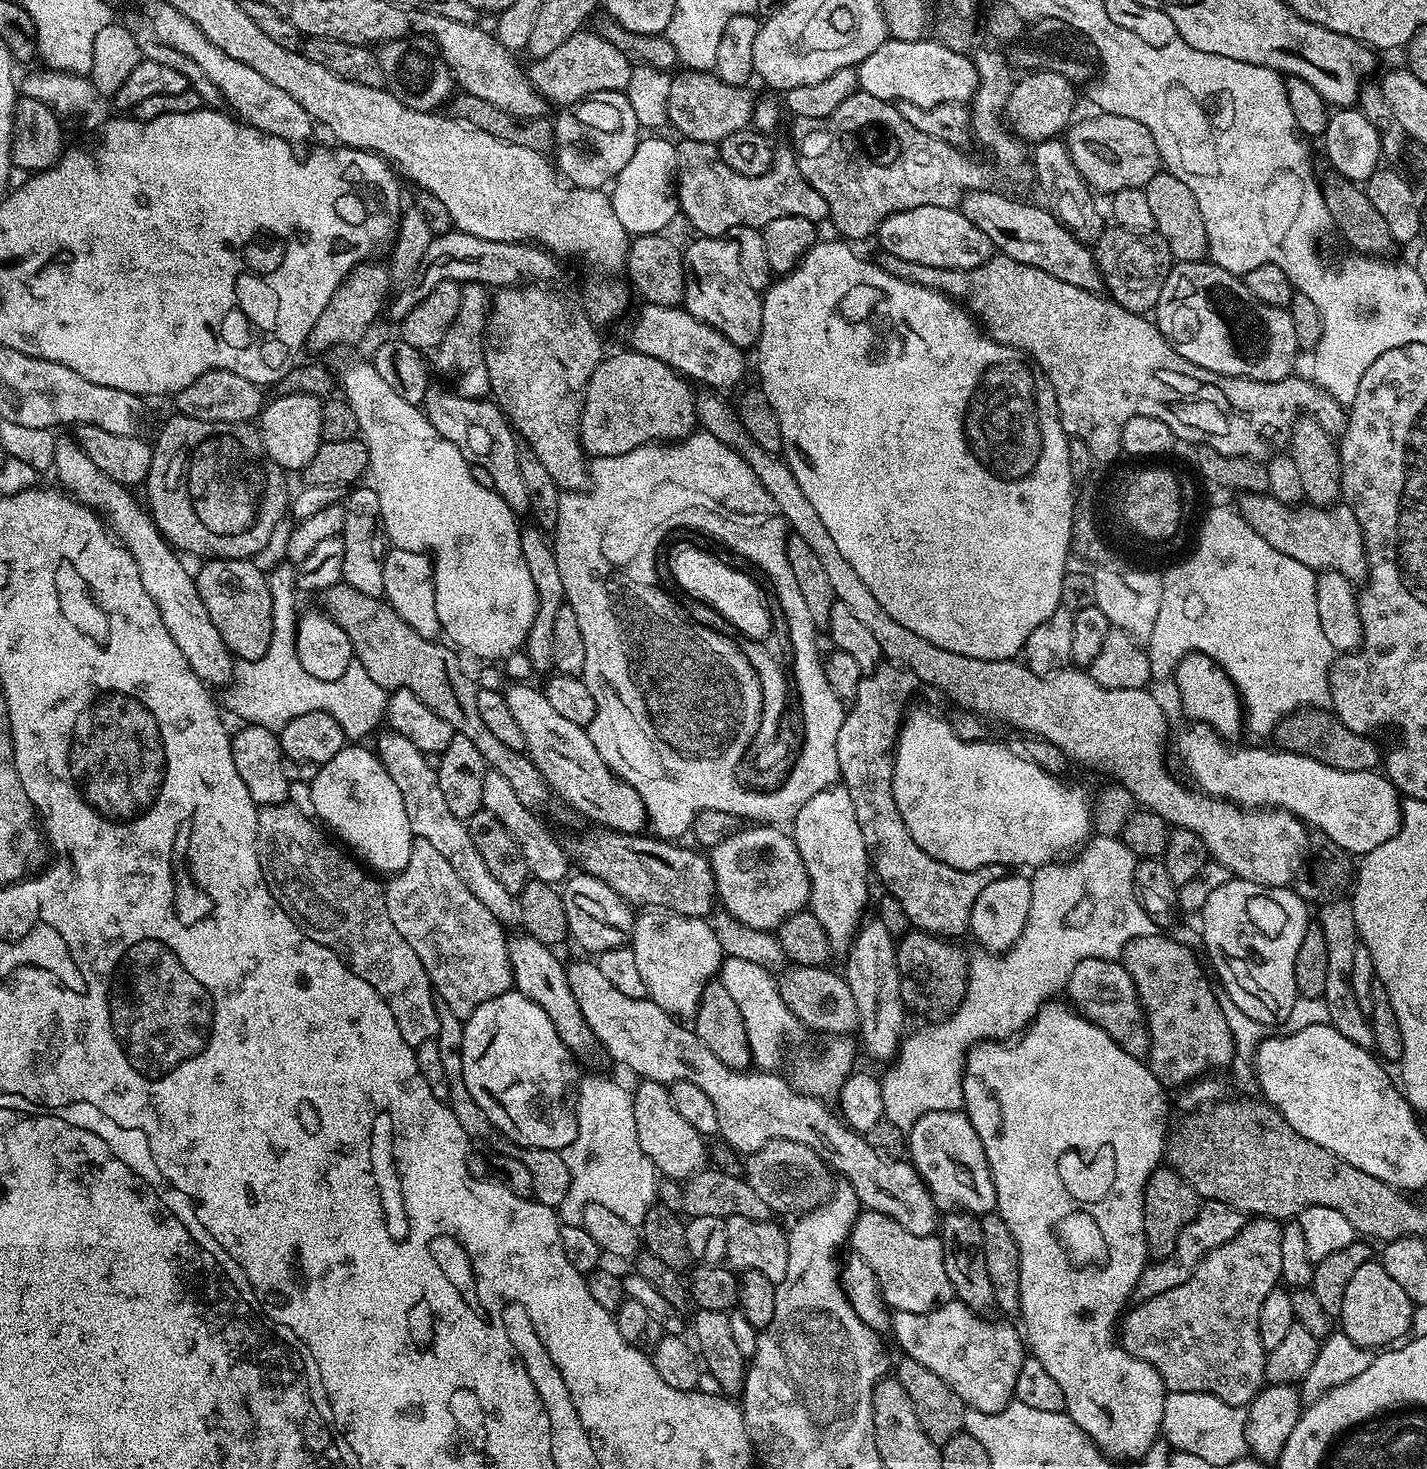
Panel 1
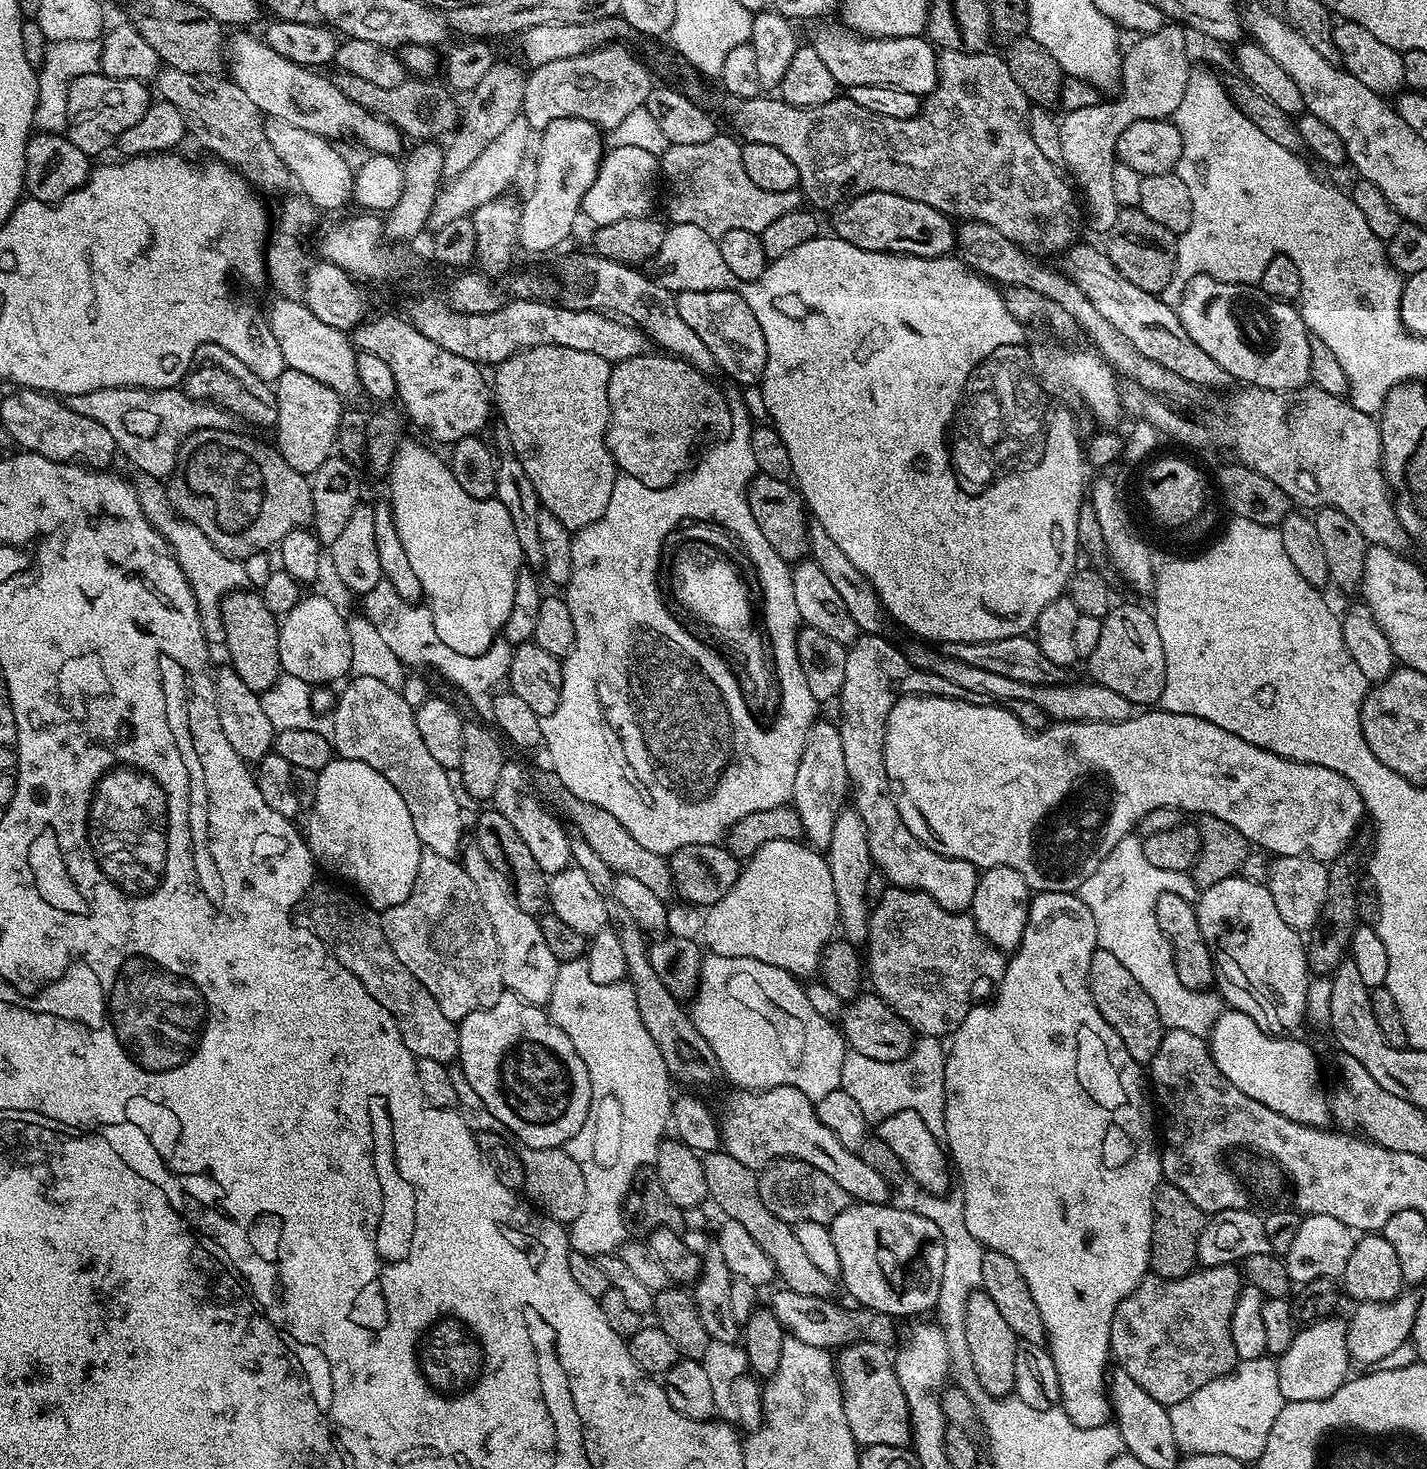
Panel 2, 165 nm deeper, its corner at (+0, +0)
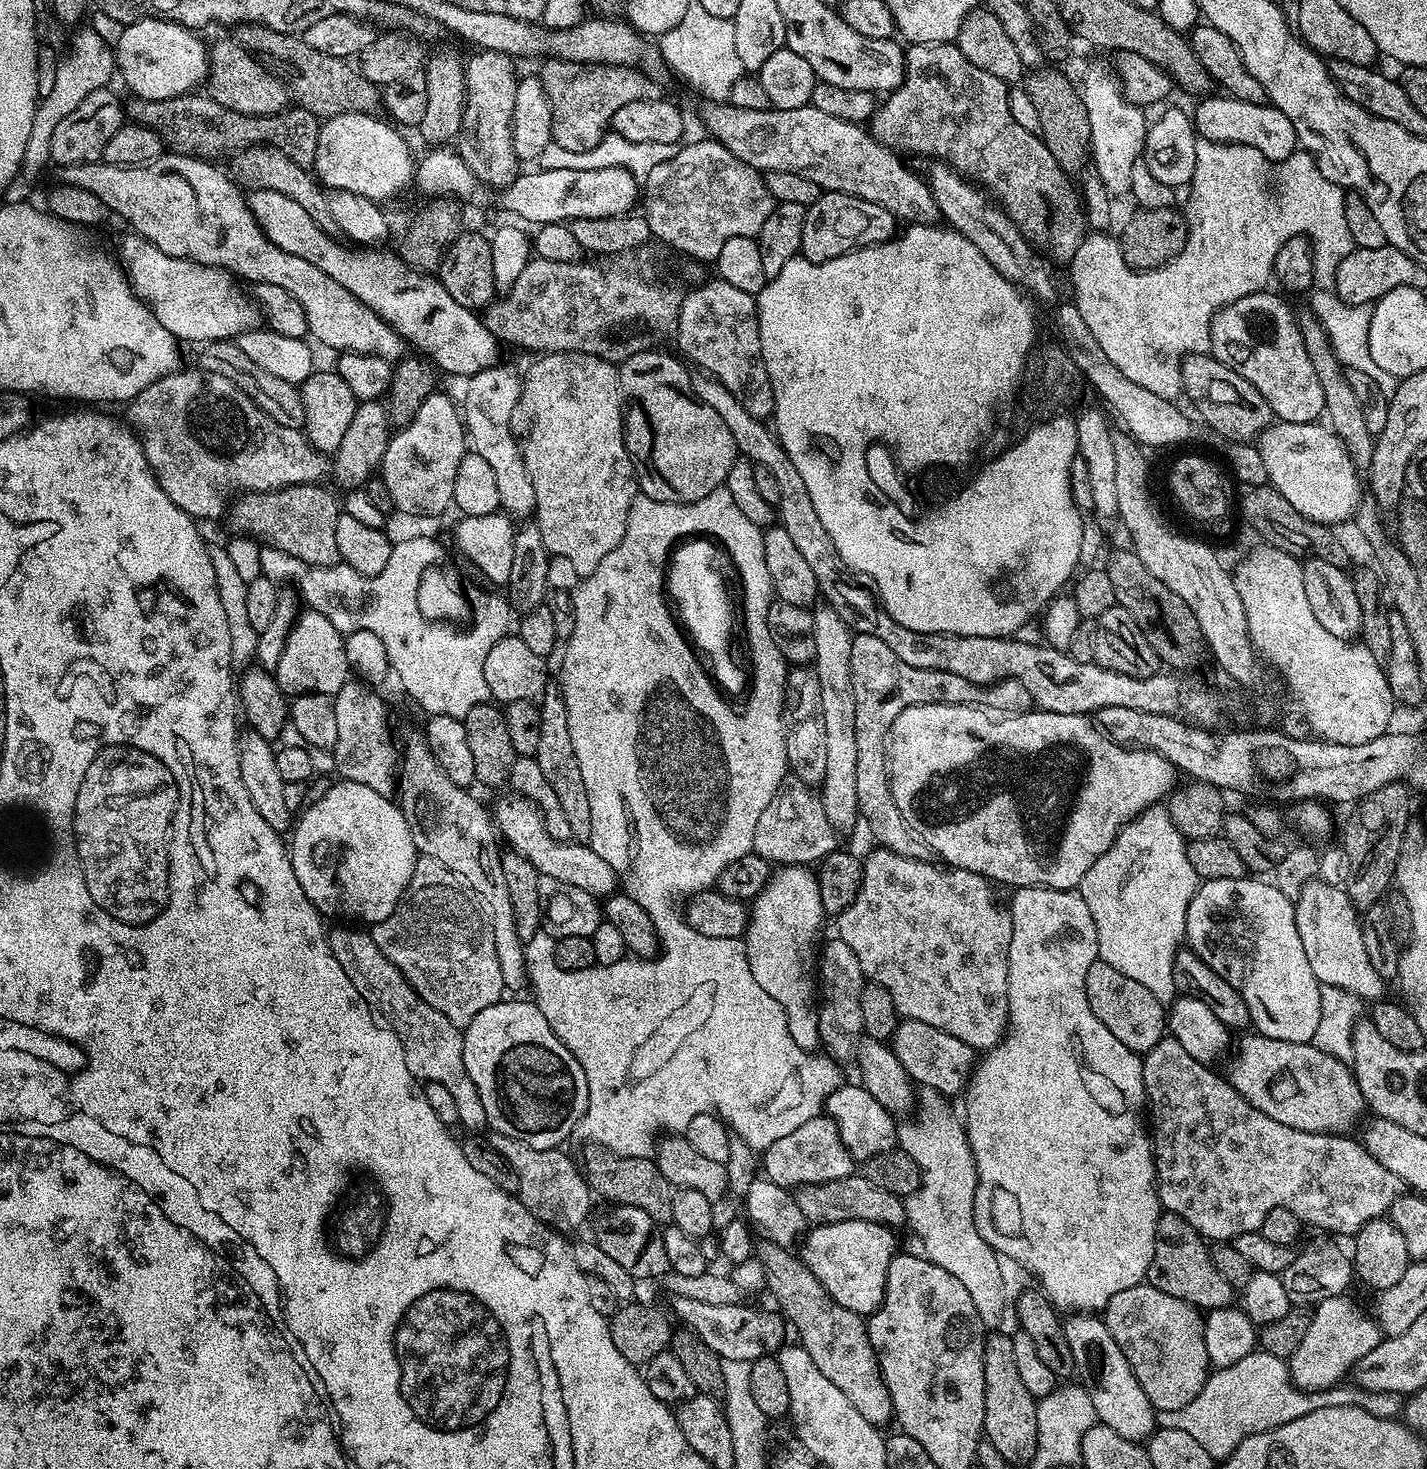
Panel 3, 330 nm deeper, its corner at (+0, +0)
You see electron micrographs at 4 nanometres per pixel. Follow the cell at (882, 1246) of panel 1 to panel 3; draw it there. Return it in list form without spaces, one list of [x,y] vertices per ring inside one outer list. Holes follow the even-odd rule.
[[[865,1220],[817,1224],[805,1231],[798,1255],[810,1274],[826,1286],[834,1302],[846,1306],[846,1310],[857,1312],[860,1308],[869,1308],[873,1313],[884,1301],[886,1274],[892,1257],[898,1252],[896,1236],[892,1232],[895,1231],[887,1224]]]

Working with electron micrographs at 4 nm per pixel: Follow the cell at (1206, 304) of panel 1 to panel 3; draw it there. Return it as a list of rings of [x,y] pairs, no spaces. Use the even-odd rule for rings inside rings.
[[[1265,290],[1263,292],[1255,292],[1246,298],[1238,298],[1238,302],[1227,304],[1221,312],[1219,312],[1214,319],[1212,319],[1212,346],[1210,349],[1211,355],[1215,356],[1226,366],[1230,366],[1230,370],[1234,370],[1238,374],[1242,374],[1254,386],[1254,390],[1258,390],[1258,394],[1262,394],[1262,398],[1266,398],[1266,402],[1272,407],[1273,417],[1280,422],[1298,422],[1299,424],[1311,424],[1319,421],[1325,415],[1323,388],[1318,382],[1318,375],[1314,372],[1313,363],[1308,354],[1306,354],[1306,346],[1303,345],[1303,336],[1300,333],[1300,326],[1297,320],[1297,313],[1291,312],[1288,309],[1288,304],[1280,296],[1275,296],[1272,290]]]

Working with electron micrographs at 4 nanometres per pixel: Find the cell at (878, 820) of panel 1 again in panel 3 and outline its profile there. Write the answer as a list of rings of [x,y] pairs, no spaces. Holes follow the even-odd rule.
[[[870,634],[853,635],[850,646],[850,670],[854,682],[854,730],[858,742],[858,770],[854,770],[854,775],[858,789],[859,819],[863,823],[864,820],[868,823],[869,830],[876,835],[875,843],[879,847],[888,848],[906,858],[931,861],[934,856],[932,848],[917,836],[916,831],[906,822],[906,818],[902,818],[902,810],[898,810],[898,802],[894,802],[892,797],[892,779],[888,776],[888,733],[892,731],[894,718],[898,718],[902,710],[919,704],[972,704],[976,701],[984,706],[992,704],[993,713],[1018,716],[1022,712],[1033,711],[1030,690],[1026,690],[1026,686],[1022,686],[1022,682],[1017,680],[998,680],[991,686],[981,686],[965,683],[958,674],[918,670],[914,666],[906,666],[906,662],[902,662],[902,658],[898,658],[898,654],[894,654],[894,650],[886,646],[886,642],[881,642],[879,638],[870,638]]]

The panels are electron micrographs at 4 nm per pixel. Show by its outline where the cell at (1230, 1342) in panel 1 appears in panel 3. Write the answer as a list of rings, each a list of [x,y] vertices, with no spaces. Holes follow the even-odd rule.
[[[1141,1282],[1126,1290],[1118,1290],[1118,1294],[1114,1294],[1114,1298],[1110,1298],[1110,1302],[1102,1309],[1102,1319],[1114,1342],[1118,1342],[1122,1354],[1126,1354],[1126,1362],[1130,1362],[1134,1378],[1138,1378],[1142,1390],[1146,1390],[1146,1398],[1150,1398],[1157,1413],[1182,1410],[1186,1402],[1194,1402],[1194,1398],[1198,1398],[1210,1375],[1201,1309],[1190,1302],[1182,1302],[1182,1298],[1170,1298],[1170,1294],[1162,1294],[1162,1290],[1153,1284]]]

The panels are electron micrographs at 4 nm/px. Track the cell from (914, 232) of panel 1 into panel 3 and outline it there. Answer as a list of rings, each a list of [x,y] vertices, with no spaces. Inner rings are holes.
[[[824,192],[804,213],[799,255],[811,264],[821,264],[858,248],[869,248],[871,244],[891,240],[897,232],[896,216],[878,206],[878,202],[866,202],[866,198],[841,192]]]

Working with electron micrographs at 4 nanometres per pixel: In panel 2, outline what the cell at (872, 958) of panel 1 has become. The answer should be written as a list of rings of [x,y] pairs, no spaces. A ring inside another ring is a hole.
[[[845,807],[836,816],[834,822],[834,830],[830,834],[830,842],[826,849],[826,859],[830,874],[833,875],[834,893],[837,895],[837,910],[839,912],[839,927],[844,932],[843,935],[853,942],[864,942],[868,939],[868,917],[870,915],[870,895],[869,880],[874,871],[872,863],[872,855],[870,854],[870,846],[868,845],[868,831],[866,830],[866,822],[862,822],[862,818],[856,813],[855,807]]]

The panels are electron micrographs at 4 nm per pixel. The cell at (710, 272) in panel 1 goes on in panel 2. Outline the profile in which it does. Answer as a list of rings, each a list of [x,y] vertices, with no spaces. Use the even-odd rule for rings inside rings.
[[[739,291],[682,292],[677,295],[678,314],[714,354],[719,371],[725,372],[732,380],[740,384],[759,385],[766,370],[766,338],[762,338],[762,326],[754,318],[754,310],[746,306]]]

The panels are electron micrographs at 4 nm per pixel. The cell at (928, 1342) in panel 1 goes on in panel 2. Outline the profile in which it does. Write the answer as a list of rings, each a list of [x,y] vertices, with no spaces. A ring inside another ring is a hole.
[[[792,1298],[787,1299],[780,1300],[774,1305],[776,1319],[780,1321],[780,1327],[784,1329],[785,1333],[791,1334],[797,1340],[806,1342],[806,1346],[818,1346],[829,1350],[836,1350],[841,1346],[857,1342],[888,1346],[888,1343],[896,1336],[896,1328],[892,1325],[895,1323],[891,1316],[882,1316],[861,1307],[857,1307],[856,1312],[843,1312],[840,1308],[831,1308],[828,1302],[821,1303],[824,1304],[821,1308],[812,1308],[807,1312],[800,1305],[803,1303]]]

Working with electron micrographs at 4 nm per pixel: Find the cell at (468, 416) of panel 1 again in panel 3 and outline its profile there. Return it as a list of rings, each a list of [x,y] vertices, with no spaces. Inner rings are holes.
[[[165,154],[146,166],[129,168],[119,168],[103,162],[65,164],[59,169],[59,179],[70,186],[90,190],[94,198],[100,199],[108,207],[109,213],[116,215],[117,212],[132,227],[129,229],[135,235],[146,238],[154,246],[158,246],[162,254],[170,254],[174,258],[186,258],[199,264],[212,264],[215,268],[224,268],[241,281],[252,280],[253,285],[282,286],[282,290],[289,292],[302,306],[311,339],[314,338],[318,343],[333,348],[333,353],[357,352],[374,354],[383,360],[393,362],[403,360],[406,355],[405,340],[377,312],[370,310],[370,306],[366,306],[357,296],[350,294],[346,286],[334,282],[334,278],[330,278],[326,270],[318,270],[318,266],[314,266],[314,262],[306,262],[306,258],[286,254],[286,250],[274,246],[274,242],[267,240],[260,231],[254,214],[248,209],[245,193],[238,187],[237,181],[229,173],[228,177],[222,169],[216,167],[220,166],[207,160],[199,160],[194,156]]]

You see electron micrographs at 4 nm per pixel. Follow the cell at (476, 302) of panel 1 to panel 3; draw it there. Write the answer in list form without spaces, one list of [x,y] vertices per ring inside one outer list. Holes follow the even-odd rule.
[[[480,50],[472,55],[476,56],[467,57],[464,70],[466,102],[458,137],[458,151],[462,162],[466,162],[466,166],[481,183],[492,190],[503,190],[522,173],[522,161],[516,154],[516,143],[512,137],[514,94],[518,83],[517,61],[505,52]]]

